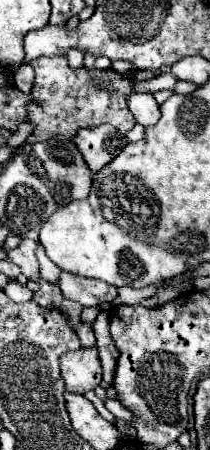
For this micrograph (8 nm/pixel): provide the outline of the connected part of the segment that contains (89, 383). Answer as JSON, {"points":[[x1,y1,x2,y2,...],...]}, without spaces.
{"points":[[96,346,78,348,74,352,62,354,60,368,68,392,84,394,88,390,94,390,102,382,102,366]]}

